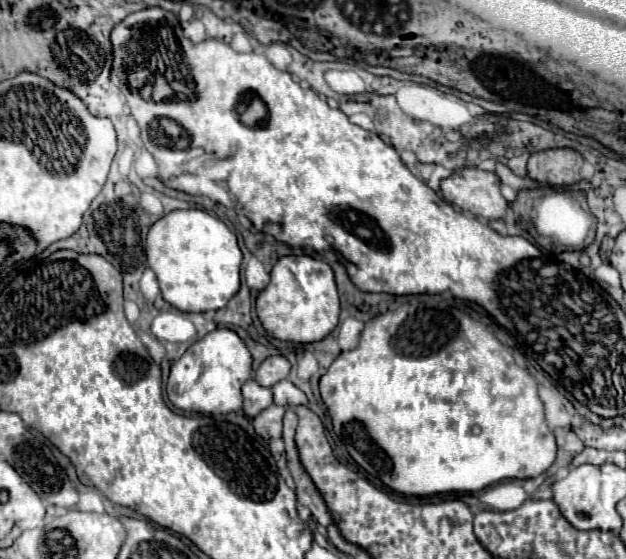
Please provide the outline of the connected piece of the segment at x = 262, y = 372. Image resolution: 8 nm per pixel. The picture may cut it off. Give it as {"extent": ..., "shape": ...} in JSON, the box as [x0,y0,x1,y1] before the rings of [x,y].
{"extent":[256,356,290,388],"shape":[[[270,356],[256,370],[256,382],[264,388],[272,388],[276,382],[288,378],[290,362],[284,356]]]}

